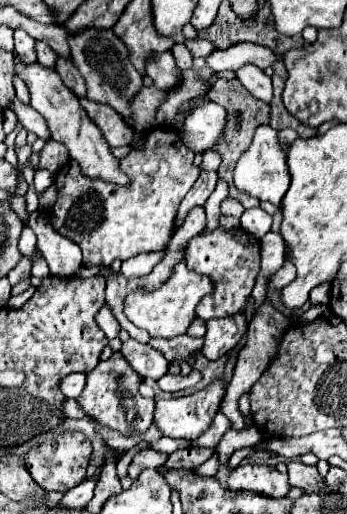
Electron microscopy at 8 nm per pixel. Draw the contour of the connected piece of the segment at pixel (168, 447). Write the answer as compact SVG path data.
M161 437L161 439L157 439L157 443L151 441L147 447L149 447L149 449L155 449L155 451L163 451L163 453L173 453L173 451L177 451L177 449L189 447L189 441L185 441L185 439L165 439L165 437Z

